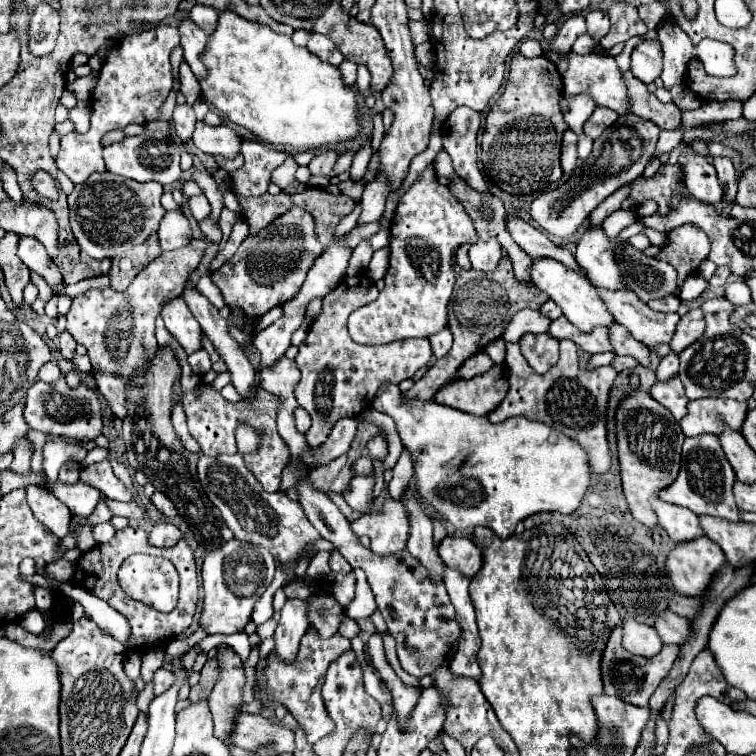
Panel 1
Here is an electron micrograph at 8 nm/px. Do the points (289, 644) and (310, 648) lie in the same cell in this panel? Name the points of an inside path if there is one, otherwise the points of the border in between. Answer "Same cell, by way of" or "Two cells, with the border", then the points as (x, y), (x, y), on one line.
Two cells, with the border (272, 653), (275, 656), (276, 660), (278, 660), (278, 662), (283, 662), (286, 664), (296, 662), (302, 638), (306, 635), (307, 629), (309, 627)

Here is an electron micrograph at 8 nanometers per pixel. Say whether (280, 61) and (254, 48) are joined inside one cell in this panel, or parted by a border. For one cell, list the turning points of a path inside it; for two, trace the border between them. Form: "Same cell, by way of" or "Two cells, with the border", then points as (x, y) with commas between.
Same cell, by way of (263, 60)

